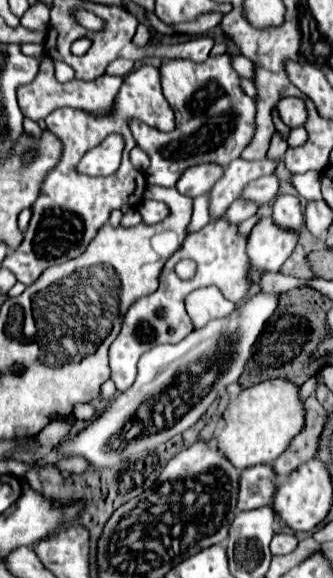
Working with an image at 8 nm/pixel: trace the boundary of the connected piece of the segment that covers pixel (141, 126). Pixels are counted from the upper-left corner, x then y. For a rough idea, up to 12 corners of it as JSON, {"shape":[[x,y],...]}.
{"shape":[[230,55],[160,65],[174,131],[130,123],[152,185],[228,165],[254,133]]}

